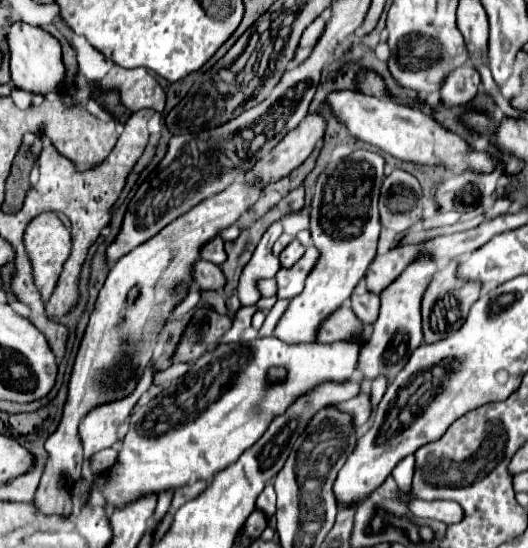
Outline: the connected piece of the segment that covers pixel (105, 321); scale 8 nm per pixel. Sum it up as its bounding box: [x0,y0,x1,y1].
[34,182,264,514]

